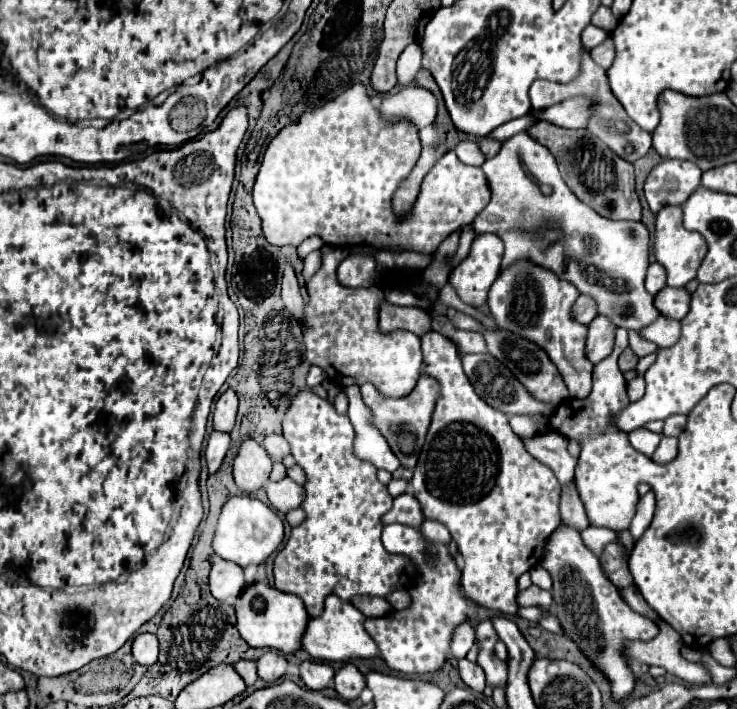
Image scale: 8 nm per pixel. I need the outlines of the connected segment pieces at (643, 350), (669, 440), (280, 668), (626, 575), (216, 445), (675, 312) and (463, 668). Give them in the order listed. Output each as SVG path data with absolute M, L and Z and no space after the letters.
M630 331L630 349L638 355L638 357L644 357L644 355L650 355L654 353L658 347L650 341L644 341L644 337L638 333L638 331Z
M664 437L662 443L658 445L656 453L652 455L652 459L658 463L668 463L676 457L676 453L678 453L678 441L674 437Z
M268 651L266 655L262 655L258 659L258 677L268 683L274 683L280 677L284 677L286 667L288 667L288 663L286 663L284 655L280 655L276 651Z
M610 543L600 555L600 565L602 565L606 577L610 579L610 583L614 583L618 589L630 587L634 583L632 575L628 571L628 563L626 563L622 545Z
M212 433L210 439L208 439L208 445L206 445L206 465L208 465L208 475L214 475L220 465L222 465L222 459L228 451L228 445L230 445L230 437L228 435L222 435L222 433Z
M664 287L654 297L654 307L660 311L660 315L680 321L688 313L688 299L690 299L690 293L686 289Z
M460 659L458 667L460 667L460 677L462 677L462 681L464 681L472 691L482 693L484 687L486 687L486 679L484 679L482 667L480 667L478 663L470 663L468 659Z

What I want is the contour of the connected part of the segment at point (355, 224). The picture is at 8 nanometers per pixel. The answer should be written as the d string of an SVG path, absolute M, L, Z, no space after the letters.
M356 83L352 85L348 91L344 91L342 95L334 97L332 101L312 109L312 111L306 111L302 113L302 117L296 121L296 123L290 123L286 129L280 131L280 135L268 145L266 153L264 153L264 161L262 161L262 167L260 167L260 173L256 177L256 185L254 185L254 207L262 219L262 231L264 231L264 237L268 239L268 243L276 245L276 247L284 247L284 245L300 245L304 239L312 237L312 235L320 235L324 243L328 245L386 245L388 249L416 249L416 251L422 251L422 253L434 253L436 247L444 241L446 235L450 235L454 229L460 229L468 223L474 221L476 213L480 213L480 209L489 203L491 198L491 191L488 186L486 177L480 167L472 167L464 165L454 151L448 151L440 157L440 161L432 167L432 171L424 177L422 181L422 189L420 189L420 197L412 209L412 213L408 217L396 217L392 213L392 195L396 191L396 187L400 185L400 181L412 171L412 167L416 165L420 157L420 139L418 139L418 131L412 123L386 123L384 119L380 119L376 107L372 105L372 99L366 95L366 89Z

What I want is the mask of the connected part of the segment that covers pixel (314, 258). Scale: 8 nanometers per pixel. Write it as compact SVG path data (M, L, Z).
M314 251L314 253L310 253L310 255L304 259L304 271L302 271L304 279L308 279L310 275L314 275L318 267L320 267L320 251Z

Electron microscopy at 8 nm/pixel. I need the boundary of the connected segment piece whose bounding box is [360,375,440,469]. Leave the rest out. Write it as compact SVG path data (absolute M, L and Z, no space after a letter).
M422 375L418 379L414 391L402 399L384 397L370 383L364 383L360 387L364 403L368 403L368 407L372 407L372 423L376 423L376 427L380 427L380 433L388 439L388 445L392 447L394 455L408 469L414 469L414 465L418 461L418 453L424 445L424 437L430 427L430 417L432 417L432 411L434 411L436 399L438 399L438 391L440 391L440 387L436 387L436 385L438 385L436 379Z

